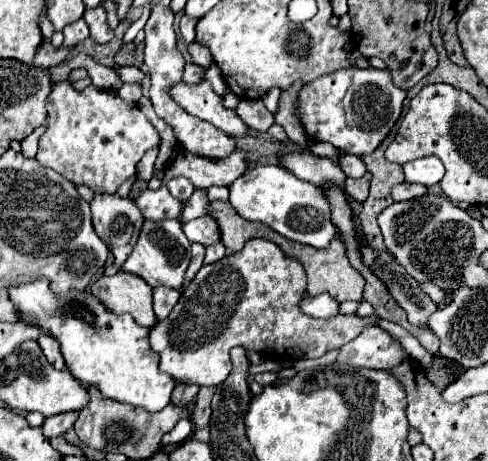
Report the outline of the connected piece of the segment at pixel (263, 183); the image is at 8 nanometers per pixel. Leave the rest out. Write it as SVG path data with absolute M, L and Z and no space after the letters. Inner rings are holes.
M256 165L230 185L230 205L248 221L258 221L290 241L324 249L336 237L336 225L332 223L330 203L324 193L300 181L294 173L276 165Z

